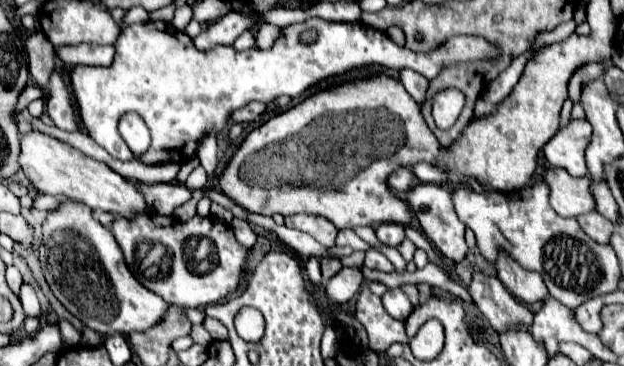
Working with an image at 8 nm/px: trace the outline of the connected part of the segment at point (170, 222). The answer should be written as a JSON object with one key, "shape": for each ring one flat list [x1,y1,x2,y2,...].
{"shape":[[137,215,135,219,117,219,111,225,111,233,125,255,125,263,129,271,153,293,161,295,167,303,177,307,199,307,211,305,225,299,231,291,237,289,241,277,241,265,245,263,247,249,235,239,233,229,219,221,217,217,193,217,189,221,179,221,173,217,161,215]]}

